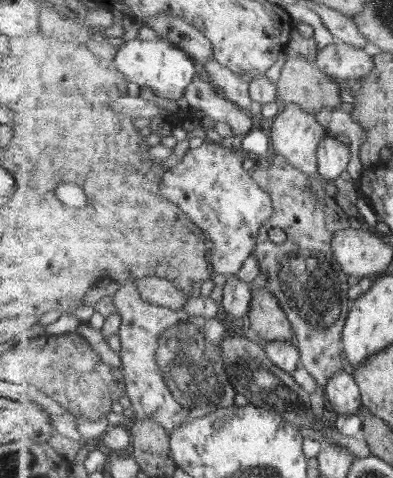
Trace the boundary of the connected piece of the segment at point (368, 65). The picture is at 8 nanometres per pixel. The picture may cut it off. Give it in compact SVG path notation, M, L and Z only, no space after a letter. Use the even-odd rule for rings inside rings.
M336 40L317 52L315 63L323 73L352 83L369 75L375 67L373 52Z

